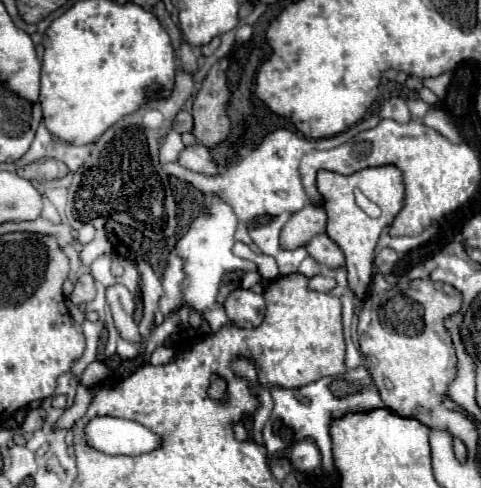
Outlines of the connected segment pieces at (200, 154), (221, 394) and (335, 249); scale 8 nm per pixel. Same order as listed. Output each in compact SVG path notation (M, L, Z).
M194 145L194 147L186 147L182 153L180 153L180 159L178 163L190 171L196 171L196 173L202 173L202 175L218 175L218 165L216 161L212 159L210 151L204 147L204 145Z
M212 375L212 385L208 389L208 393L216 399L216 401L226 401L226 381L220 375Z
M318 235L318 237L314 237L314 239L306 245L306 251L308 251L320 265L326 265L326 267L332 267L332 269L344 267L344 253L342 253L342 249L340 249L328 235Z

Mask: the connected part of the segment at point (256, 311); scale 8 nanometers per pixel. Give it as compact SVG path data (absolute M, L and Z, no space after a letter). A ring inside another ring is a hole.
M236 289L226 297L224 309L234 325L252 329L264 319L264 297L248 289Z

